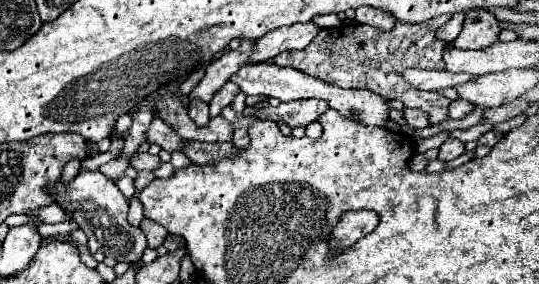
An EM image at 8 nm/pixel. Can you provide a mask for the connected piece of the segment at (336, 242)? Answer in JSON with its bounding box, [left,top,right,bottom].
[332,210,378,248]

